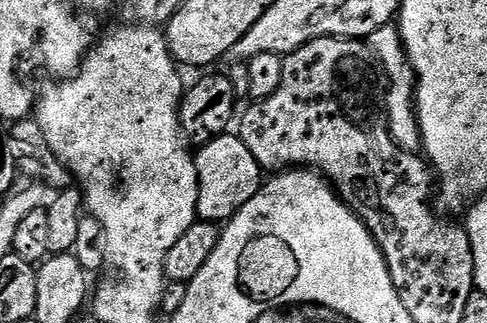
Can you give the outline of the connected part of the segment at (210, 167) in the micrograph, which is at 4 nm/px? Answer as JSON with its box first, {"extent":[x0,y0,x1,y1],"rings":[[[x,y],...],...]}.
{"extent":[194,135,262,223],"rings":[[[239,135],[216,137],[199,146],[194,153],[198,171],[198,207],[197,218],[213,223],[227,223],[233,215],[254,195],[259,193],[262,184],[262,170],[258,159],[250,155],[250,147],[242,143]]]}

